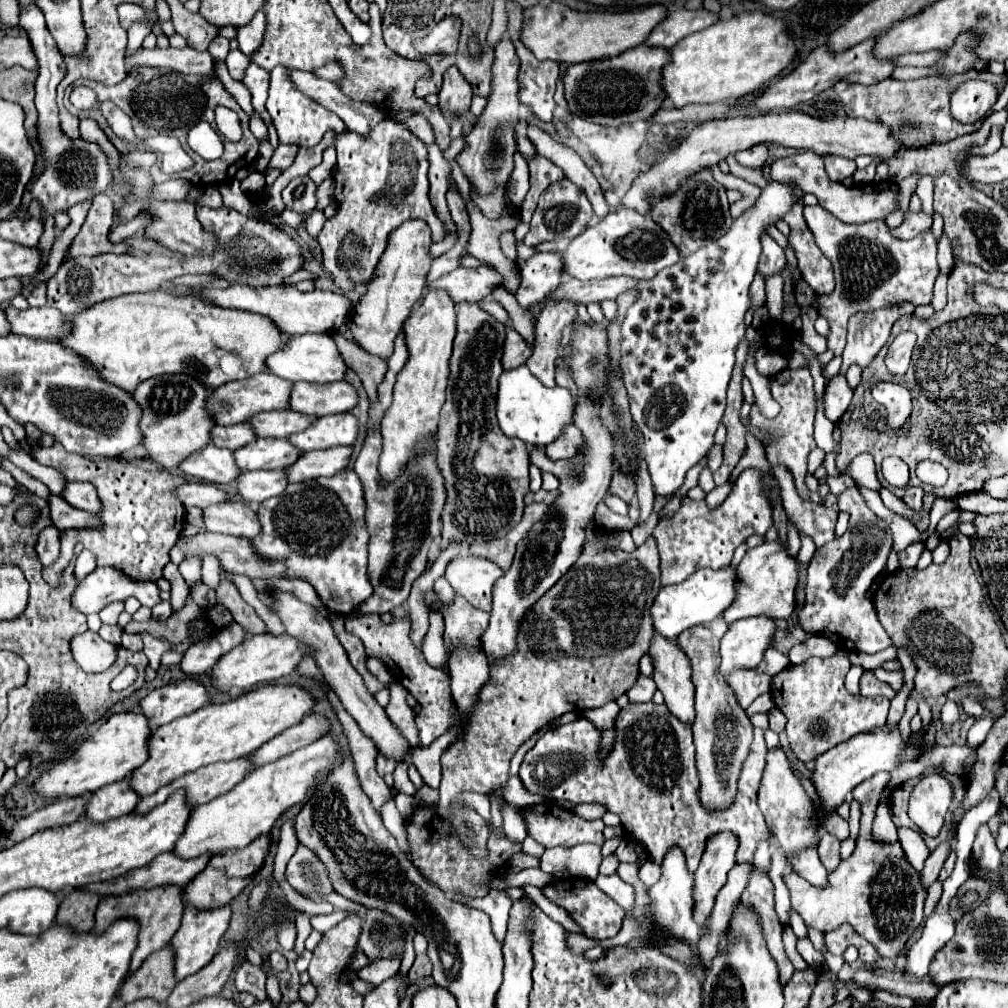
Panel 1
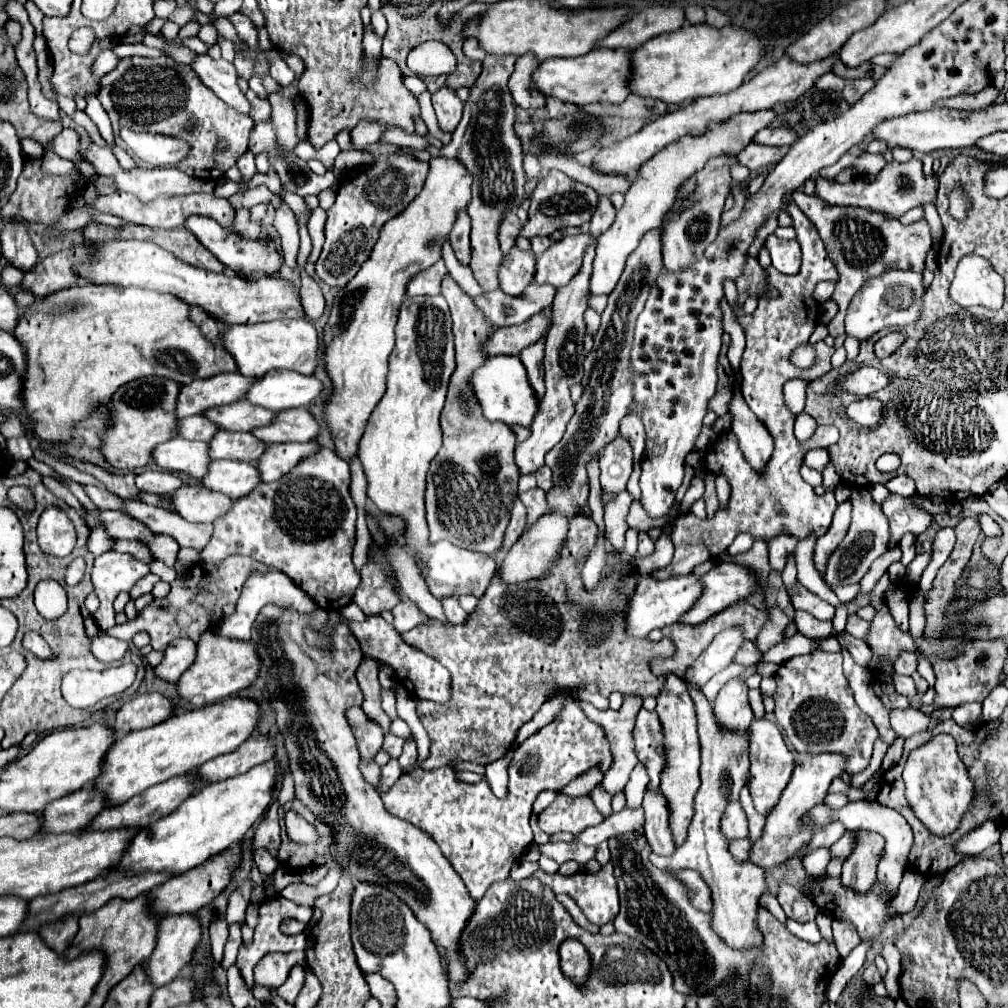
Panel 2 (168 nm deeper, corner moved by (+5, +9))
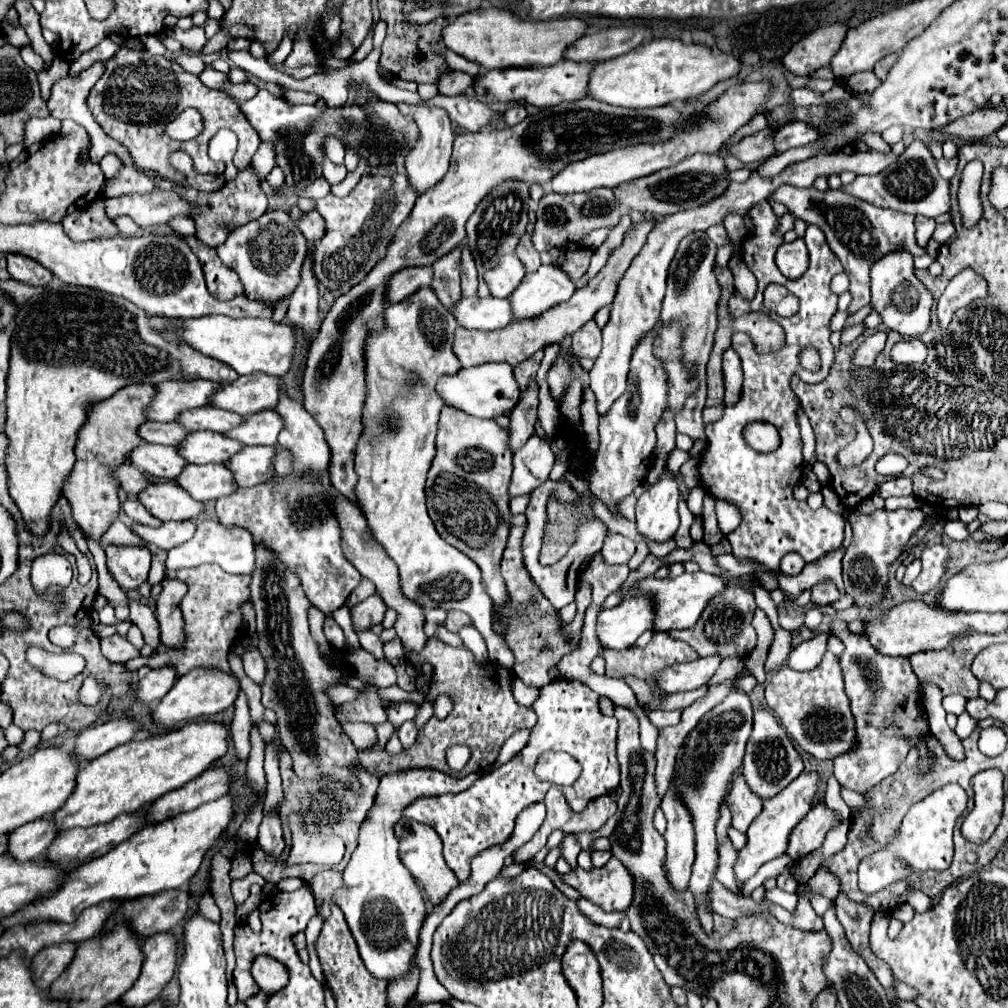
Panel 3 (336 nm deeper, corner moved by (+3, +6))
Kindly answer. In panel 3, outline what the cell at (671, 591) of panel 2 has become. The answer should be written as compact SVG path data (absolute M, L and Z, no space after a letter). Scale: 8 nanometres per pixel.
M648 595L626 597L614 609L602 609L596 625L600 645L612 649L632 647L644 631L654 631L654 617L654 599Z

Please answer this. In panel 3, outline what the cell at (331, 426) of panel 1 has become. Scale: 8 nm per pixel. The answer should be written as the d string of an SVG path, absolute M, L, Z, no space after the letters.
M262 411L260 415L248 417L240 427L234 427L226 435L244 443L244 445L276 445L278 443L278 433L282 429L284 429L284 421L282 421L280 415L276 415L276 411Z

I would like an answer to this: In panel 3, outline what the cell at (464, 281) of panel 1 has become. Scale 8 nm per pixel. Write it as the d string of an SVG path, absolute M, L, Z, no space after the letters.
M408 267L398 271L390 279L388 287L388 303L402 303L410 299L418 289L432 285L432 267Z

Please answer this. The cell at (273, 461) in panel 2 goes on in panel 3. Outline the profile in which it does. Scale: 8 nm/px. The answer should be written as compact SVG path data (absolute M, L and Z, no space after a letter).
M245 446L228 461L226 467L230 467L230 471L236 475L236 483L240 487L254 487L276 475L276 451L278 449L271 446Z

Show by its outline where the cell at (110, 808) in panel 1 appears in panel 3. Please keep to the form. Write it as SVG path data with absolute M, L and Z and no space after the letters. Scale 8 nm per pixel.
M52 817L30 821L24 827L10 833L8 855L18 861L40 859L46 853L46 849L52 845L58 833L60 833L60 827Z

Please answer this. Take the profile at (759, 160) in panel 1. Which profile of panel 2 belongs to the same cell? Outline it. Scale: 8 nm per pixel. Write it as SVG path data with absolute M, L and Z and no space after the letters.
M768 126L754 136L754 142L766 144L766 146L790 146L796 140L798 140L798 134L794 132L794 128L786 128L786 126L780 126L780 128Z

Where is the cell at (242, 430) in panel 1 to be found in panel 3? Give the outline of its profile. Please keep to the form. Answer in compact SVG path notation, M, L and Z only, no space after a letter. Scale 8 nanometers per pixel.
M148 421L144 427L140 427L140 437L148 443L160 443L160 445L180 445L186 437L188 431L182 423L172 421L172 423L160 423L160 421Z

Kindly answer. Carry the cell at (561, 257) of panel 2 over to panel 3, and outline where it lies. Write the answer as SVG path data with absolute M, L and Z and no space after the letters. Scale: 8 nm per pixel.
M554 263L540 265L536 273L528 273L522 279L520 287L510 297L514 321L536 317L546 309L568 301L574 291L576 285L564 269Z

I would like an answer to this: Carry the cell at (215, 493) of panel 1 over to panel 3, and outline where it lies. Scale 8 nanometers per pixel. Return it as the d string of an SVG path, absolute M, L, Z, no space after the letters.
M130 465L118 467L114 475L116 475L116 479L120 481L120 487L122 487L128 495L132 495L132 497L136 497L138 493L142 493L142 491L150 485L150 481L148 481L136 467L130 467Z

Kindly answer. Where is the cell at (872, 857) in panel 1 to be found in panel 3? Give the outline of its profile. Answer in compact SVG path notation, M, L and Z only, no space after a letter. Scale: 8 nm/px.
M826 651L822 663L818 667L814 667L812 671L798 673L798 671L792 671L788 667L778 669L772 675L772 679L766 683L766 703L778 715L782 727L786 727L790 739L816 759L836 759L840 755L850 753L858 745L854 715L850 711L850 699L848 699L848 695L844 691L842 669L840 669L838 657L832 655L830 651Z

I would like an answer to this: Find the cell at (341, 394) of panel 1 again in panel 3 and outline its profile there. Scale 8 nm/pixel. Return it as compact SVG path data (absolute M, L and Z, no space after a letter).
M256 373L238 377L234 383L224 385L212 397L212 405L250 417L258 411L274 409L282 393L284 393L284 383L280 377Z

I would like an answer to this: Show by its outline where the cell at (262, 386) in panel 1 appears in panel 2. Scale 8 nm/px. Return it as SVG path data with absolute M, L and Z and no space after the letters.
M238 372L234 374L218 374L204 380L194 380L190 384L180 386L176 416L186 418L192 414L202 414L208 408L230 404L242 400L250 388L254 378L246 378Z

